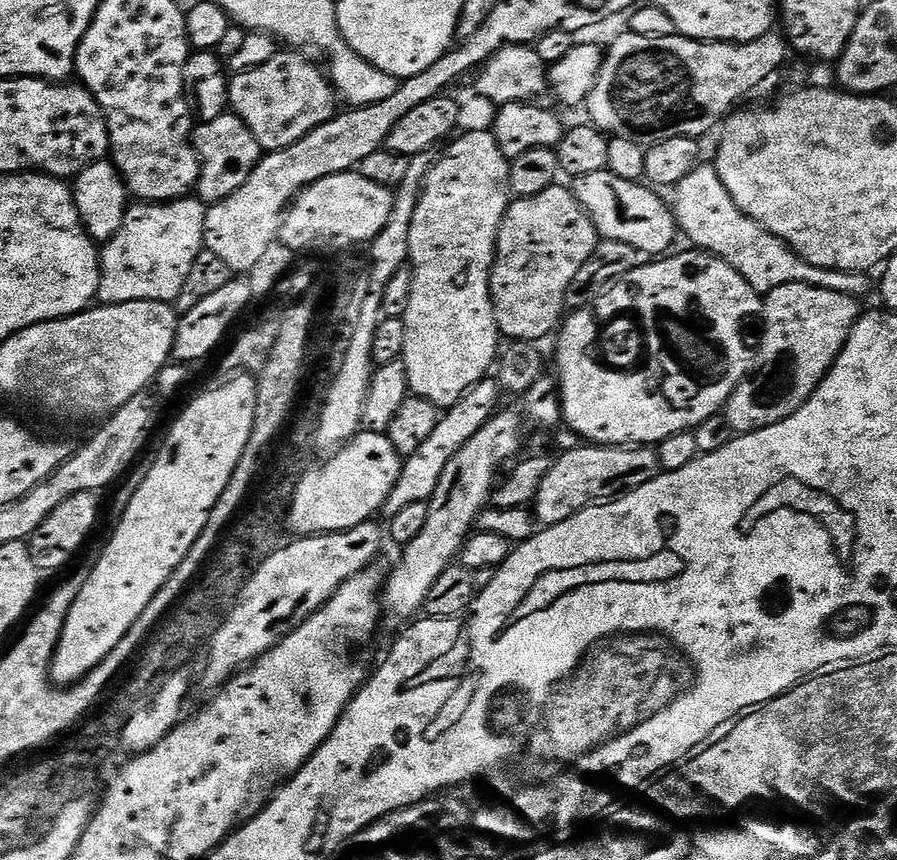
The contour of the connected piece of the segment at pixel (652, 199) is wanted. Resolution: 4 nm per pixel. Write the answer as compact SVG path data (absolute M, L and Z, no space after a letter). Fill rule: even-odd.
M605 170L575 177L574 191L603 239L626 242L626 246L638 246L638 250L650 258L660 258L671 249L668 247L678 237L675 211L669 201L667 204L660 197L663 195L647 183L618 178L618 174Z

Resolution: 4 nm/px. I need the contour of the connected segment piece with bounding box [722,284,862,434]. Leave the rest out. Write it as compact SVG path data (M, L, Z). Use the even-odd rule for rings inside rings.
M812 284L778 286L763 297L764 337L760 340L760 352L758 348L754 356L754 371L733 390L728 403L722 409L722 415L730 422L733 433L757 432L766 426L774 426L790 418L790 414L794 414L809 400L828 375L832 363L839 358L840 351L846 346L853 326L862 315L860 304L861 301L857 297L825 288L815 288Z

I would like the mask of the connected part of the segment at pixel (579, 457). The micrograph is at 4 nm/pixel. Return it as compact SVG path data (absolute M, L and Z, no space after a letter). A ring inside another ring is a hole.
M579 446L561 451L552 463L550 474L538 488L534 501L536 519L544 526L566 522L566 518L583 508L614 500L638 490L638 486L646 486L646 482L658 478L661 471L659 451L652 446Z

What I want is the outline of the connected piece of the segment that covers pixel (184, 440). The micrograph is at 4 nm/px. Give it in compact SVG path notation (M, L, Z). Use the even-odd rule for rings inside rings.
M236 374L231 378L225 379L225 384L221 388L212 388L209 392L204 392L176 421L172 424L172 429L168 432L168 437L164 440L164 449L156 456L156 461L148 464L148 473L144 481L138 486L138 490L130 497L128 503L123 505L120 521L116 524L116 529L112 532L112 537L108 540L108 545L104 548L104 553L96 560L96 565L91 565L86 582L82 586L82 590L78 590L78 598L74 598L74 606L70 606L70 614L64 619L64 629L60 635L60 641L56 647L56 653L52 655L52 683L56 686L71 686L79 684L85 676L97 668L106 658L106 654L110 654L110 650L114 650L114 646L118 646L118 642L122 642L122 638L126 638L126 634L130 630L130 626L134 626L134 622L138 622L138 614L142 614L142 610L146 610L146 606L150 606L150 598L154 598L154 594L158 594L158 590L162 590L162 586L170 578L170 574L174 574L174 570L182 562L182 558L186 558L188 551L194 546L194 542L202 534L202 530L208 521L208 513L212 511L214 502L218 502L218 498L222 494L222 490L226 490L226 486L230 482L230 478L234 474L234 470L238 466L238 462L242 458L242 454L246 450L246 446L252 437L252 427L256 421L256 389L258 380L252 374Z

